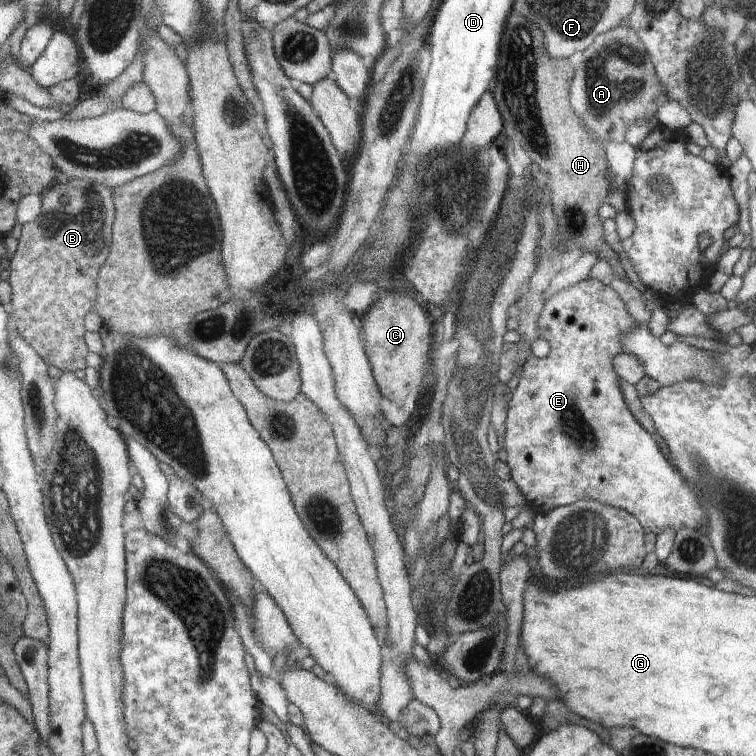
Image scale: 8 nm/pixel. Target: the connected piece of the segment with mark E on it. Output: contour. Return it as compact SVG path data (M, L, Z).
M586 279L550 296L543 304L538 316L538 337L550 344L550 352L545 358L530 353L522 365L520 381L509 401L502 447L502 458L526 499L525 506L544 515L563 505L591 499L625 509L641 522L646 533L657 535L664 528L704 530L706 510L698 494L666 456L662 443L644 430L634 416L630 418L620 392L613 359L624 351L620 338L638 328L620 296L610 286Z

